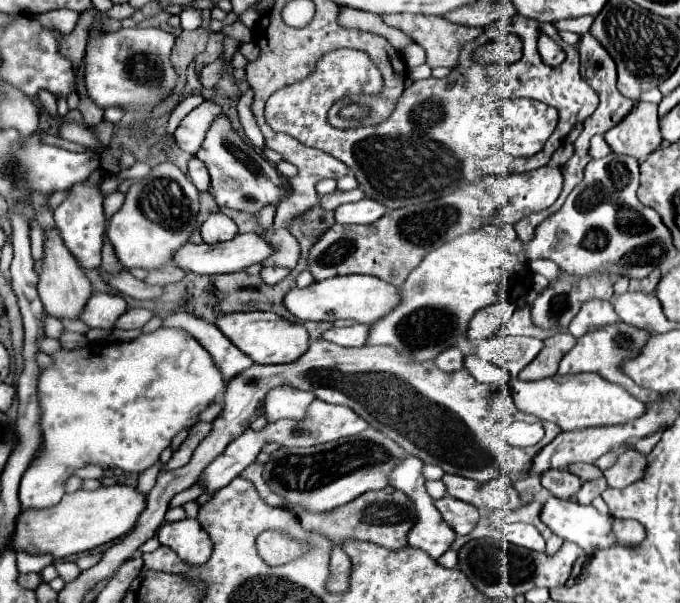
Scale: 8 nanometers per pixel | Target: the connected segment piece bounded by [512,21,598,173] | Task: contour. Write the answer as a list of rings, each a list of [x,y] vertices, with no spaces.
[[[522,21],[522,29],[526,29],[526,37],[522,37],[522,45],[526,45],[526,65],[530,65],[530,69],[538,69],[538,93],[534,93],[534,97],[542,97],[542,103],[556,107],[560,119],[558,119],[556,131],[550,135],[550,141],[544,145],[544,149],[540,153],[536,153],[534,157],[516,159],[512,163],[512,173],[526,173],[526,171],[532,171],[532,169],[538,169],[538,167],[546,165],[548,159],[552,157],[552,153],[562,145],[562,141],[568,135],[570,127],[576,121],[584,121],[586,117],[590,117],[594,113],[594,109],[598,107],[598,95],[596,95],[596,91],[580,75],[580,57],[578,57],[578,51],[572,45],[568,45],[558,35],[558,29],[552,23],[548,23],[548,37],[552,37],[564,49],[564,53],[566,53],[564,63],[558,65],[558,67],[548,67],[544,61],[530,61],[530,57],[534,57],[534,33],[540,33],[538,27],[540,27],[538,21]]]

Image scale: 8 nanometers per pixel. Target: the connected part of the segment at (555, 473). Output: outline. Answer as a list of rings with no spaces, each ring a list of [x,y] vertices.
[[[548,469],[540,475],[542,487],[548,489],[558,499],[568,499],[570,495],[578,493],[582,487],[582,481],[578,475],[566,471],[566,469]]]

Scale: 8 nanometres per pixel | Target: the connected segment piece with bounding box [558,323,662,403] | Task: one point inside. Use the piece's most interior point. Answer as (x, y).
(600, 352)

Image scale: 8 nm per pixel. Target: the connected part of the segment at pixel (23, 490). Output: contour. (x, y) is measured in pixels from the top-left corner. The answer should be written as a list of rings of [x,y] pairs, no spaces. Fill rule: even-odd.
[[[160,327],[152,333],[144,333],[140,335],[138,339],[134,341],[122,341],[122,343],[98,343],[98,345],[90,345],[90,347],[76,347],[76,349],[60,349],[52,355],[52,365],[42,369],[40,375],[38,375],[38,405],[40,405],[40,429],[42,429],[42,447],[38,449],[38,455],[32,459],[28,471],[22,475],[22,481],[20,481],[20,503],[22,507],[50,507],[50,505],[56,505],[62,495],[64,495],[64,485],[66,481],[74,475],[76,469],[80,467],[86,467],[86,465],[98,465],[102,469],[112,469],[112,467],[118,467],[126,473],[142,473],[146,471],[148,467],[152,467],[160,453],[170,447],[172,439],[184,431],[184,429],[190,429],[198,423],[198,417],[202,411],[206,411],[212,403],[216,403],[220,397],[224,397],[226,393],[226,381],[224,381],[224,375],[222,371],[216,367],[214,359],[210,357],[210,353],[198,345],[198,341],[184,329],[166,329],[166,327]]]

